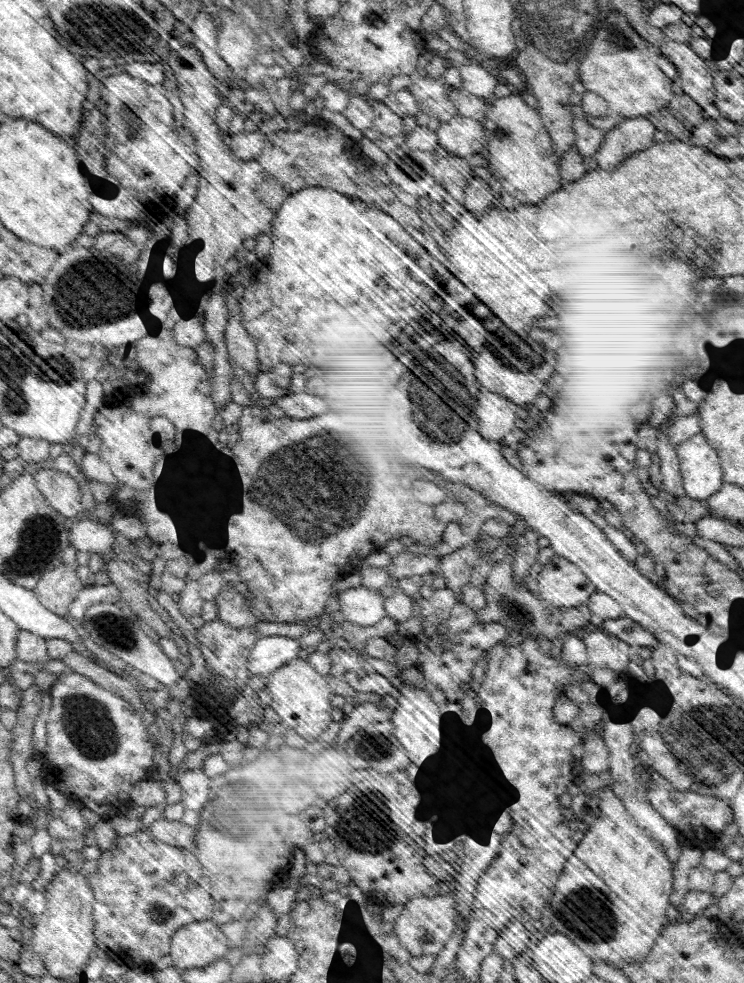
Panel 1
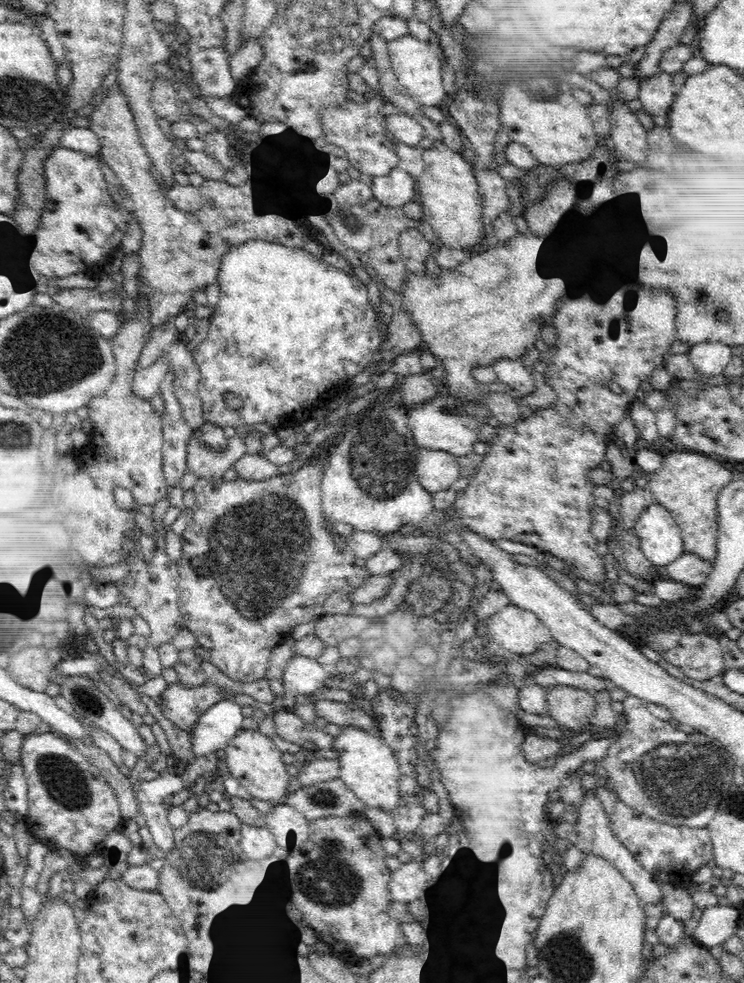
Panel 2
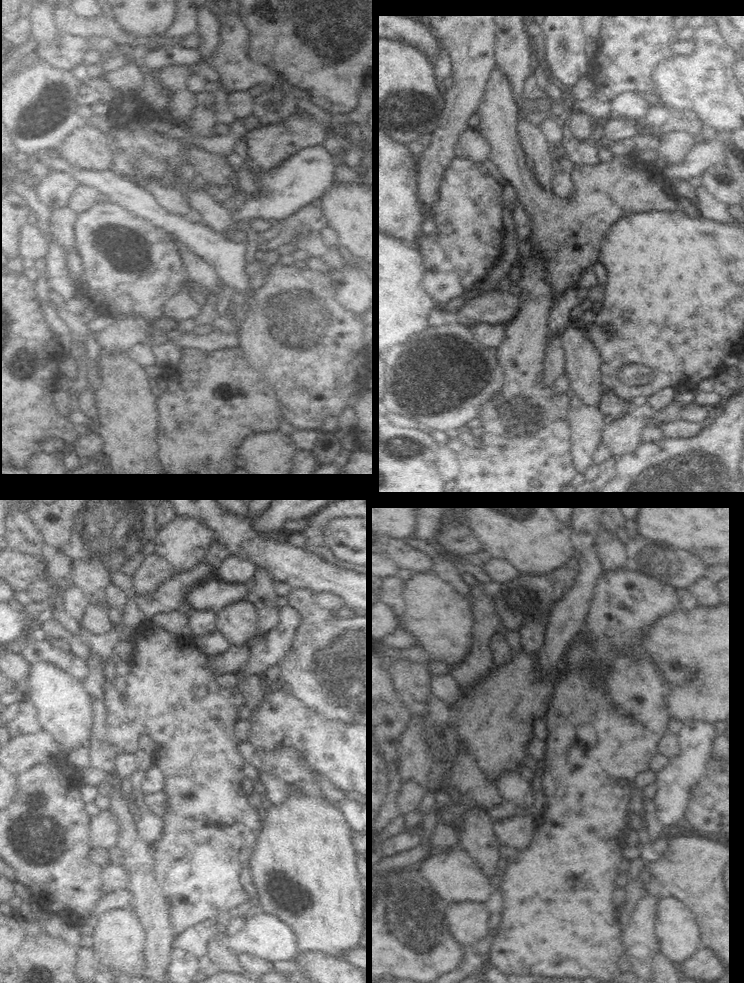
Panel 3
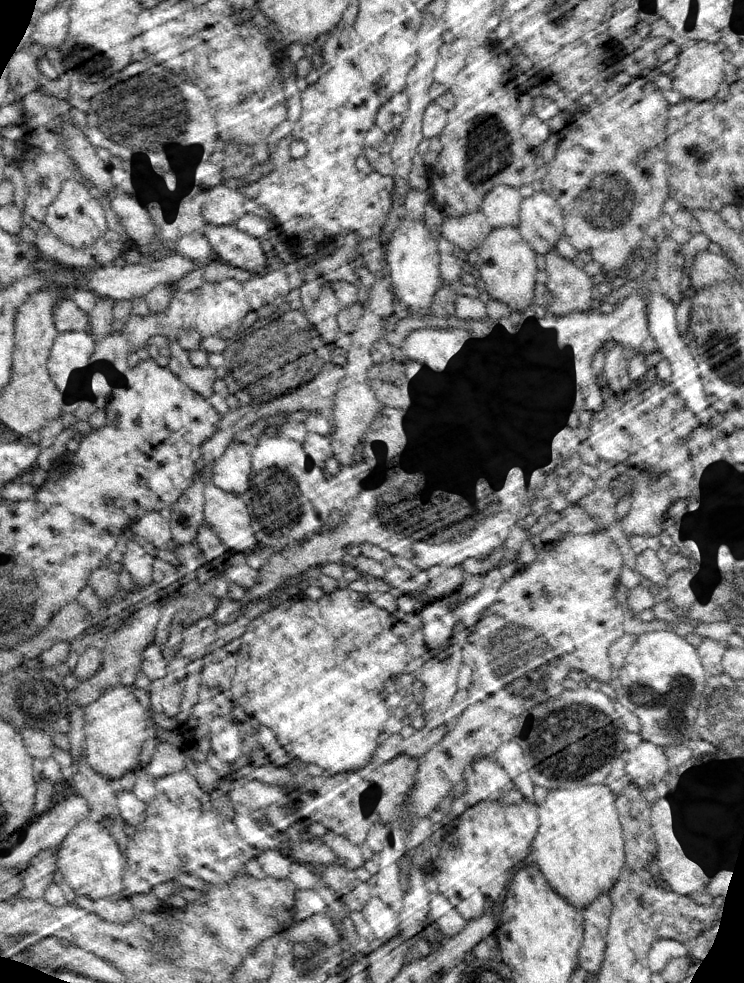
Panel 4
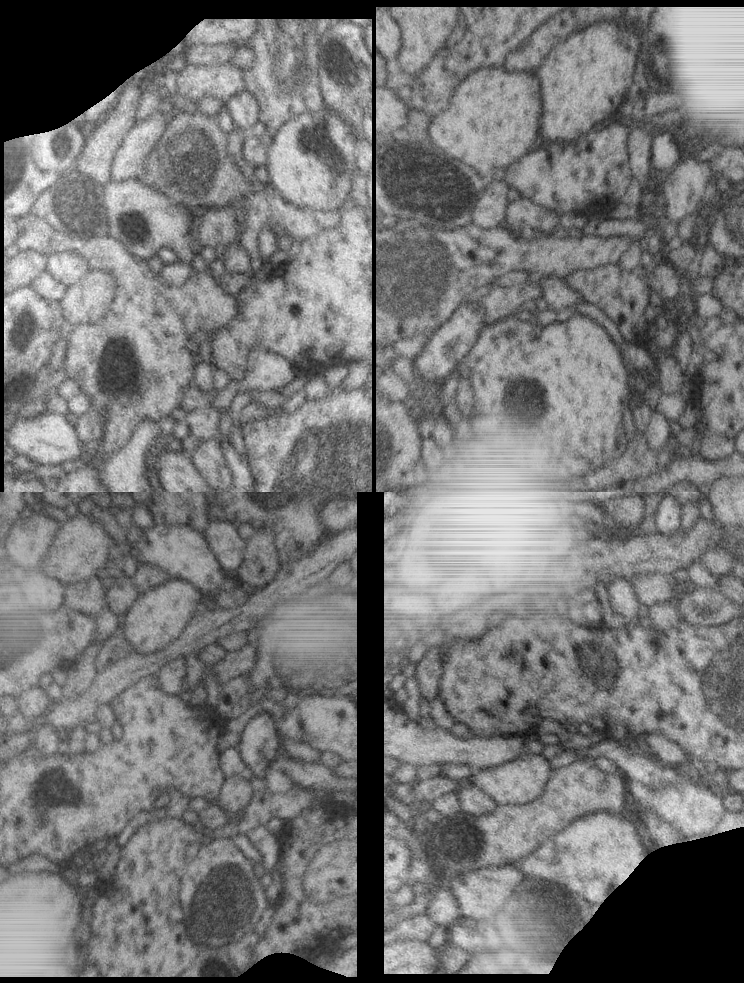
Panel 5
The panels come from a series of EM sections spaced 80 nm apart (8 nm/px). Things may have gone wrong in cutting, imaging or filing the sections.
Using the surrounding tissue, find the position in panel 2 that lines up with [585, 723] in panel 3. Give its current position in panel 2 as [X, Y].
[590, 325]

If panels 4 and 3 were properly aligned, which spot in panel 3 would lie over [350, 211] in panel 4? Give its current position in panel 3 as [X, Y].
[133, 699]

